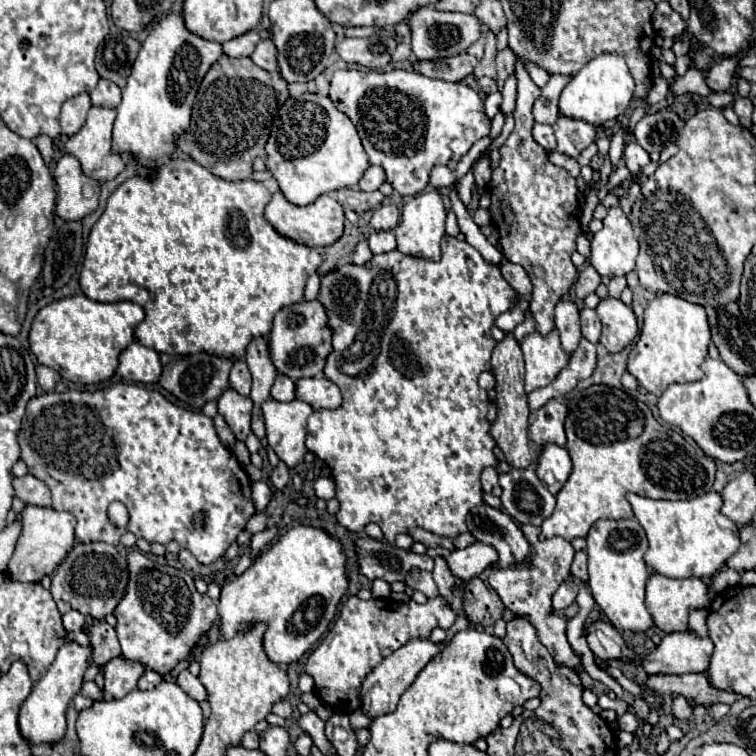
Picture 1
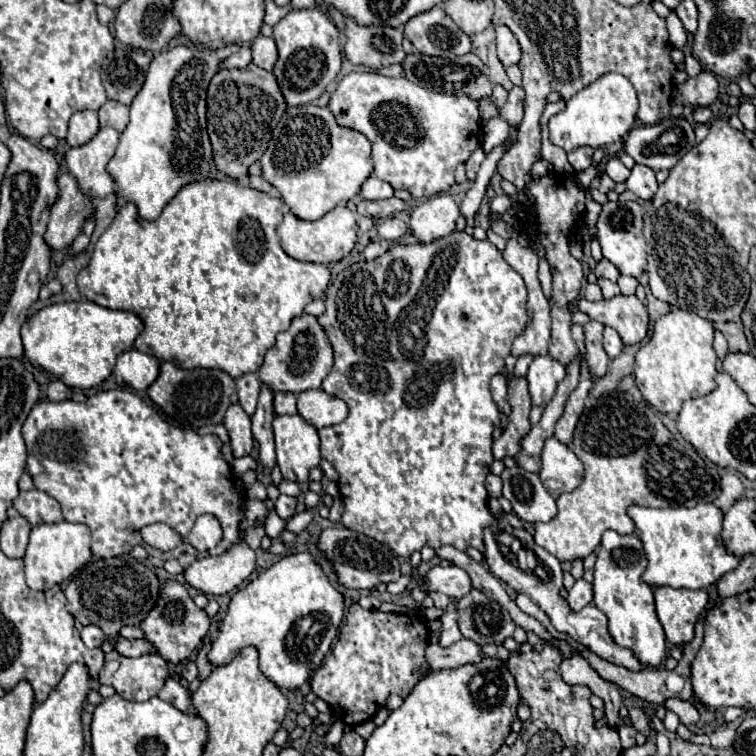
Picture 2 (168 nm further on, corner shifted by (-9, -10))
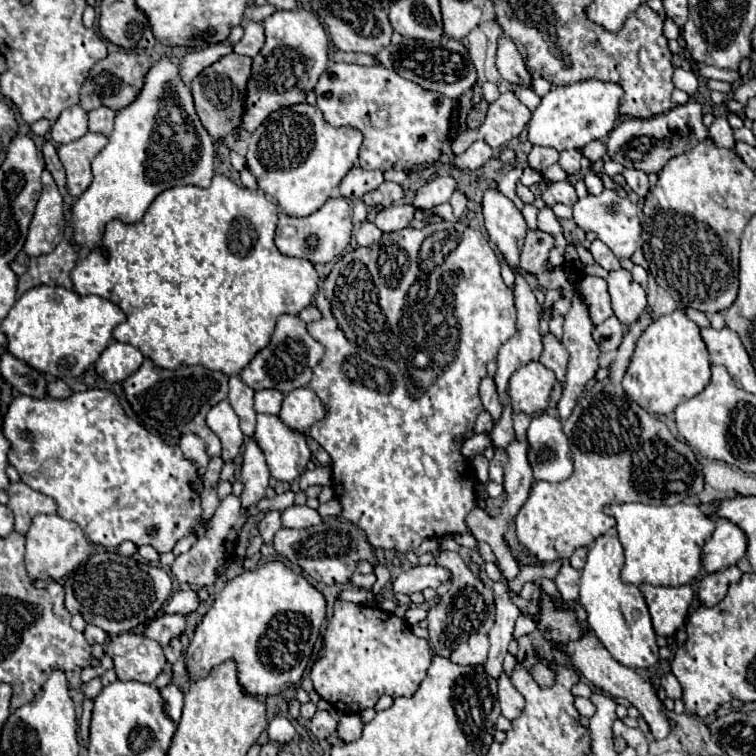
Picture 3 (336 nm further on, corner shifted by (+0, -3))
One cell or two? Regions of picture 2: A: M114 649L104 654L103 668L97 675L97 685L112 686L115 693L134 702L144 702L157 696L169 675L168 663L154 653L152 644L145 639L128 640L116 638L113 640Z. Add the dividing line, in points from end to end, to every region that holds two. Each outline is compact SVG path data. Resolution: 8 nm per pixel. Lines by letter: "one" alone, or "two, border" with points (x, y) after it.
A: two, border (114, 648), (118, 653), (129, 657), (136, 657), (147, 652), (153, 653)

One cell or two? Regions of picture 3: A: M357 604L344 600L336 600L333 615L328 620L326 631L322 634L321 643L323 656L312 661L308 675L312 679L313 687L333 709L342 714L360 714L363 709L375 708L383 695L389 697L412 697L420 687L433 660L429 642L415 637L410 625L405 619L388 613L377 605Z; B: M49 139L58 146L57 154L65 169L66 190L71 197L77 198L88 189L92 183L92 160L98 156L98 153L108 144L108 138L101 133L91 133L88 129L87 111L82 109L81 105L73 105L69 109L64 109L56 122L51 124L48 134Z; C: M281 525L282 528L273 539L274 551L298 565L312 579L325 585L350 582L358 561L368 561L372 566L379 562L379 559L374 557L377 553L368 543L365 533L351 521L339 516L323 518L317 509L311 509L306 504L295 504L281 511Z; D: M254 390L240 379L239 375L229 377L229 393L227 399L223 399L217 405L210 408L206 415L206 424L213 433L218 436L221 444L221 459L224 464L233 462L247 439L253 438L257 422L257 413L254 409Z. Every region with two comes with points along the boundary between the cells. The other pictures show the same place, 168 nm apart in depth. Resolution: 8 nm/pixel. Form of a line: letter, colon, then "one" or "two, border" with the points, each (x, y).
A: one
B: two, border (89, 132), (73, 140), (58, 146)
C: two, border (323, 518), (318, 524), (306, 528), (282, 528)
D: two, border (227, 399), (238, 419), (239, 429), (246, 439)

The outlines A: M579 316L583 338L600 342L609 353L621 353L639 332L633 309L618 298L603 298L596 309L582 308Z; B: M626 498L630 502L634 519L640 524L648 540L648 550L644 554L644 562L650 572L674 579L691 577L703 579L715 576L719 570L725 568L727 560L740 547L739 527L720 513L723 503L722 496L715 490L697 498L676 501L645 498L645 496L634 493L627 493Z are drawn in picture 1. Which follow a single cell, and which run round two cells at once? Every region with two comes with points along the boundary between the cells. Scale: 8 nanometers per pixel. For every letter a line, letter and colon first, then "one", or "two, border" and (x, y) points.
A: two, border (596, 309), (595, 311), (602, 327), (598, 338), (599, 341)
B: one

